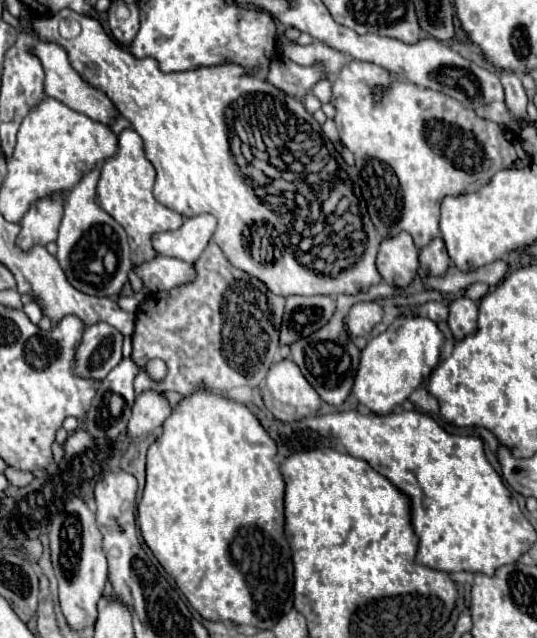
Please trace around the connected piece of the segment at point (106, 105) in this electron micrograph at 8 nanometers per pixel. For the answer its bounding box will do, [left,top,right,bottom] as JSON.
[35,42,119,124]

